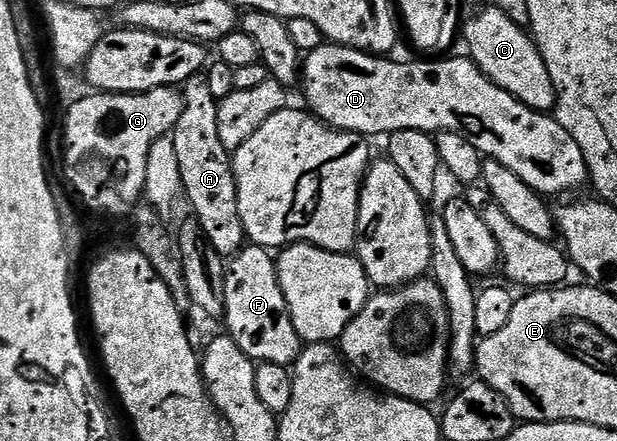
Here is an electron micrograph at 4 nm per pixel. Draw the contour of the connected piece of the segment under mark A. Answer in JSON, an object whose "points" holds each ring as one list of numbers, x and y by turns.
{"points":[[197,74,182,84,183,112,177,121,173,138,177,165,183,182,181,191,195,210,194,218,202,227,208,242,222,257,234,257,248,242,239,212,239,190,235,180,235,164,232,152,221,145,221,133,217,133,217,109,219,104,209,93,209,85,202,74]]}

